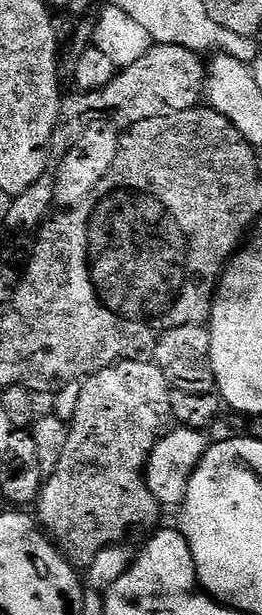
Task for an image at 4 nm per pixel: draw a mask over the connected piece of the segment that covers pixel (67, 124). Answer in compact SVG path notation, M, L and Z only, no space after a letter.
M154 43L143 59L135 59L135 63L124 66L111 79L111 83L107 83L107 87L73 91L70 97L69 94L62 96L59 119L55 119L55 131L51 131L48 156L59 159L67 150L75 147L83 131L90 122L100 118L97 117L100 113L121 113L125 109L126 122L134 125L143 119L155 119L198 108L205 92L206 72L206 62L187 47Z

